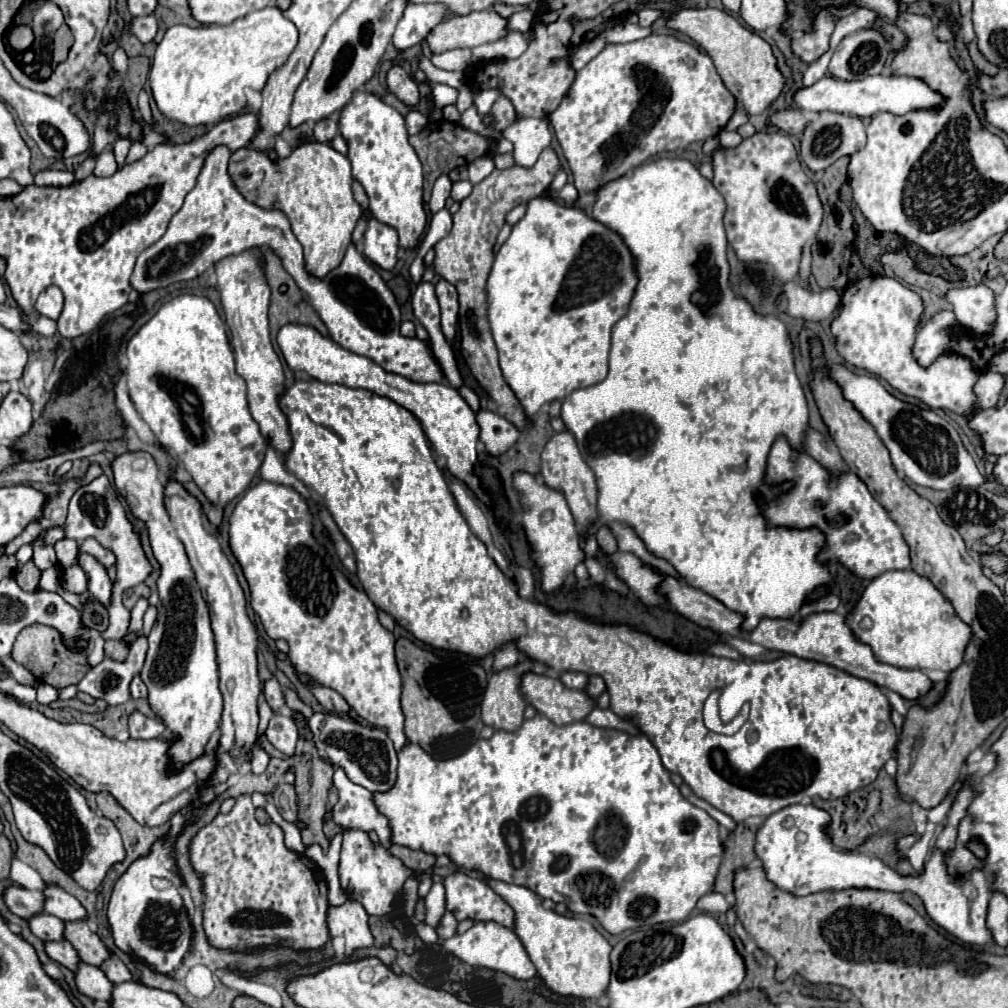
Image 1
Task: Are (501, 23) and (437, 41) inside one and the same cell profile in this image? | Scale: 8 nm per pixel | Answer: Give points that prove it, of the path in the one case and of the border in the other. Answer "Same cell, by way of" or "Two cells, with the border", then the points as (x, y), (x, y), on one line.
Same cell, by way of (469, 39)

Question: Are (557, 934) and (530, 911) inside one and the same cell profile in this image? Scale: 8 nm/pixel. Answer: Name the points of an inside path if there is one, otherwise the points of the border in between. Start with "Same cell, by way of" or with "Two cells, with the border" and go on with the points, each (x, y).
Same cell, by way of (546, 920)

